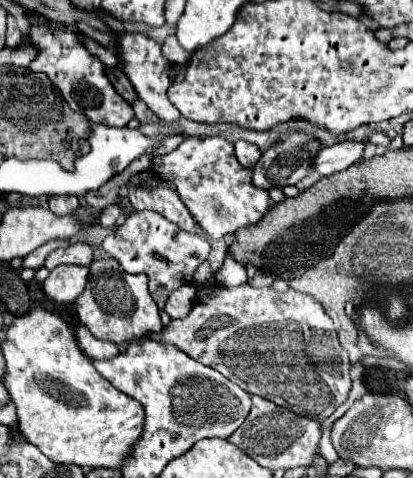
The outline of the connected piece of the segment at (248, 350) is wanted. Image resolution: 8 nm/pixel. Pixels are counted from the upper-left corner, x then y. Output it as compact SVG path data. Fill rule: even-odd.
M240 284L236 288L218 286L210 294L198 294L196 302L186 318L170 320L168 326L158 334L150 334L156 340L172 344L192 356L194 360L216 368L228 380L238 384L250 394L258 394L278 406L294 410L294 414L308 416L314 420L328 418L350 394L350 360L348 352L338 342L338 334L324 306L310 294L286 290L276 292L274 288L252 288Z

